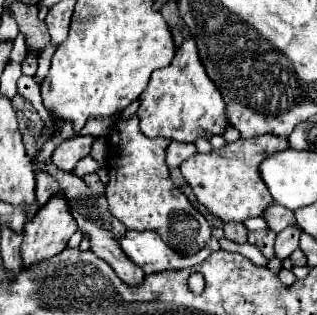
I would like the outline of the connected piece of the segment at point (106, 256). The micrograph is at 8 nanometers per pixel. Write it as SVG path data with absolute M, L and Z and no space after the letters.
M37 155L33 157L33 171L35 171L35 179L37 179L37 201L39 205L43 207L53 195L63 195L65 201L69 203L69 211L73 215L73 219L77 221L77 229L89 237L89 251L93 251L99 259L107 261L113 271L119 275L119 279L123 279L127 285L135 287L135 285L141 285L143 279L145 279L145 273L141 267L137 267L133 261L129 261L121 247L117 247L117 239L121 239L121 235L125 235L125 225L119 221L119 219L113 219L111 211L109 211L109 205L107 205L107 199L105 195L95 195L81 177L73 175L73 173L65 173L57 167L53 167L51 159L47 159L47 165L43 169L37 169L35 167L35 161L37 161Z

